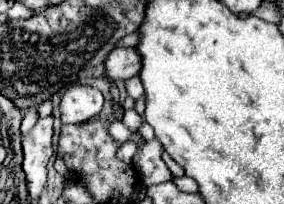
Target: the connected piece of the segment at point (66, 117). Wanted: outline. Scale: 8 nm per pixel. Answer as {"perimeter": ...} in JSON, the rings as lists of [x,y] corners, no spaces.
{"perimeter":[[[71,84],[60,102],[62,122],[64,124],[88,122],[100,114],[102,106],[104,106],[104,96],[98,88],[88,84]]]}

